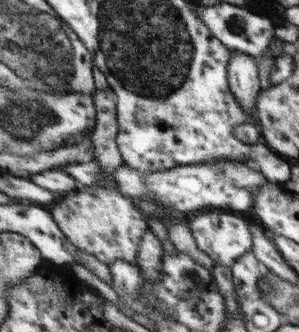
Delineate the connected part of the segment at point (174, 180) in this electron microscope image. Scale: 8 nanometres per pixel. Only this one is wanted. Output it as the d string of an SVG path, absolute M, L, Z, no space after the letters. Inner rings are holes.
M214 162L214 164L198 164L177 166L176 169L159 170L141 174L137 170L122 165L113 170L113 181L117 183L117 191L123 197L131 200L139 197L153 197L167 209L177 212L191 212L201 210L205 206L213 206L216 210L247 211L253 202L253 192L267 184L265 175L250 164L240 162Z

